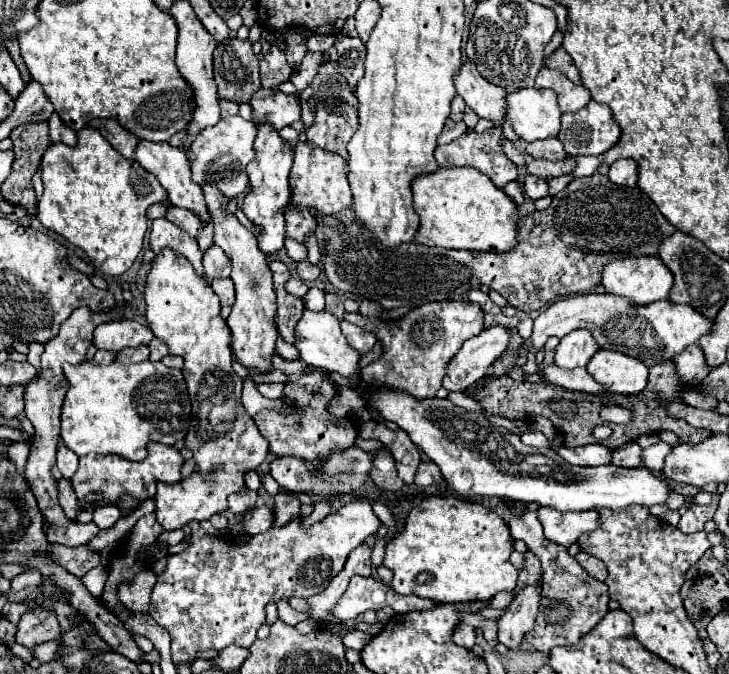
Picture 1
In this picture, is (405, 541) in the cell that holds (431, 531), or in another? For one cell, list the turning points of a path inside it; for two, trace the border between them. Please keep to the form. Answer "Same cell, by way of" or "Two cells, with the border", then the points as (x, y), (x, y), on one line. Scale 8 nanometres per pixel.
Same cell, by way of (418, 541)

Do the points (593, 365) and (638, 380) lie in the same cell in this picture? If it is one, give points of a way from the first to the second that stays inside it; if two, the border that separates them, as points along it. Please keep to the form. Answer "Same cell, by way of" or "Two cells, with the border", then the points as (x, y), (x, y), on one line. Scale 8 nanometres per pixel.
Same cell, by way of (617, 371)

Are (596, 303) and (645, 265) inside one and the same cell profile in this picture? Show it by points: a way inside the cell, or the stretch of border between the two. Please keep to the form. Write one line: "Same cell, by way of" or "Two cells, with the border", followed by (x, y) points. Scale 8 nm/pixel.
Two cells, with the border (606, 293), (617, 294), (639, 305), (669, 299)

